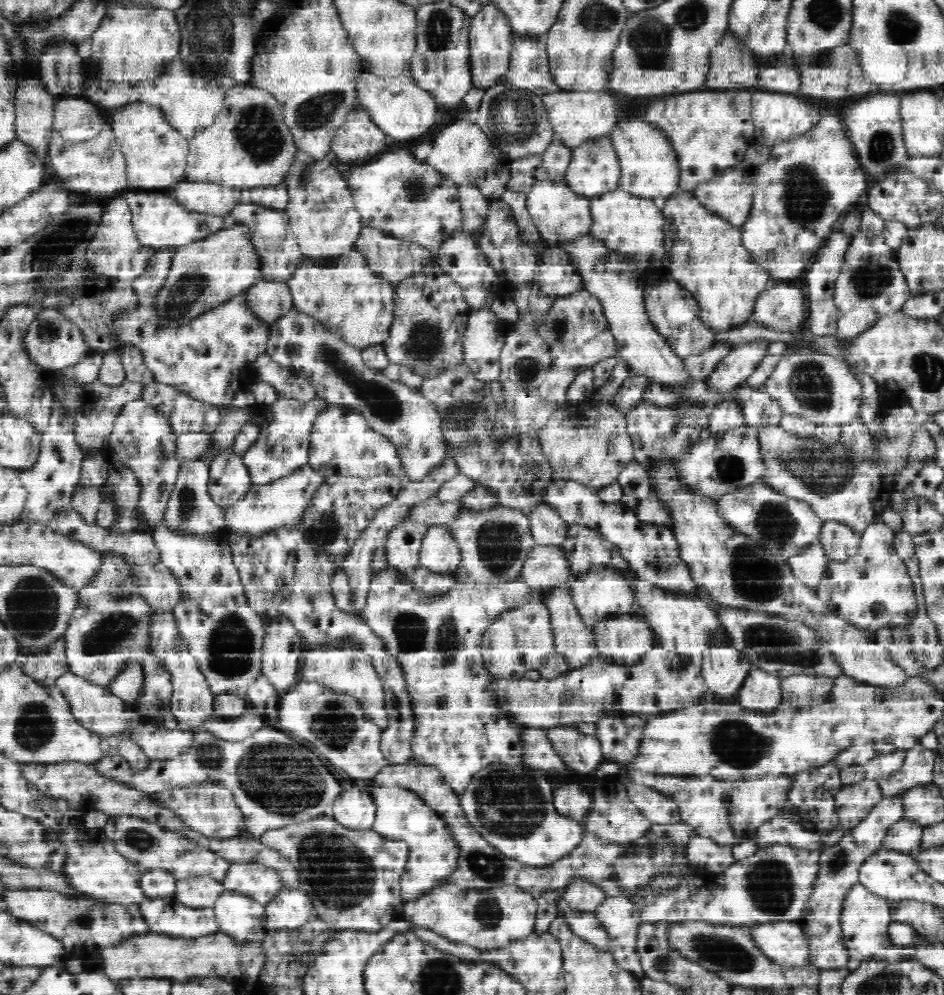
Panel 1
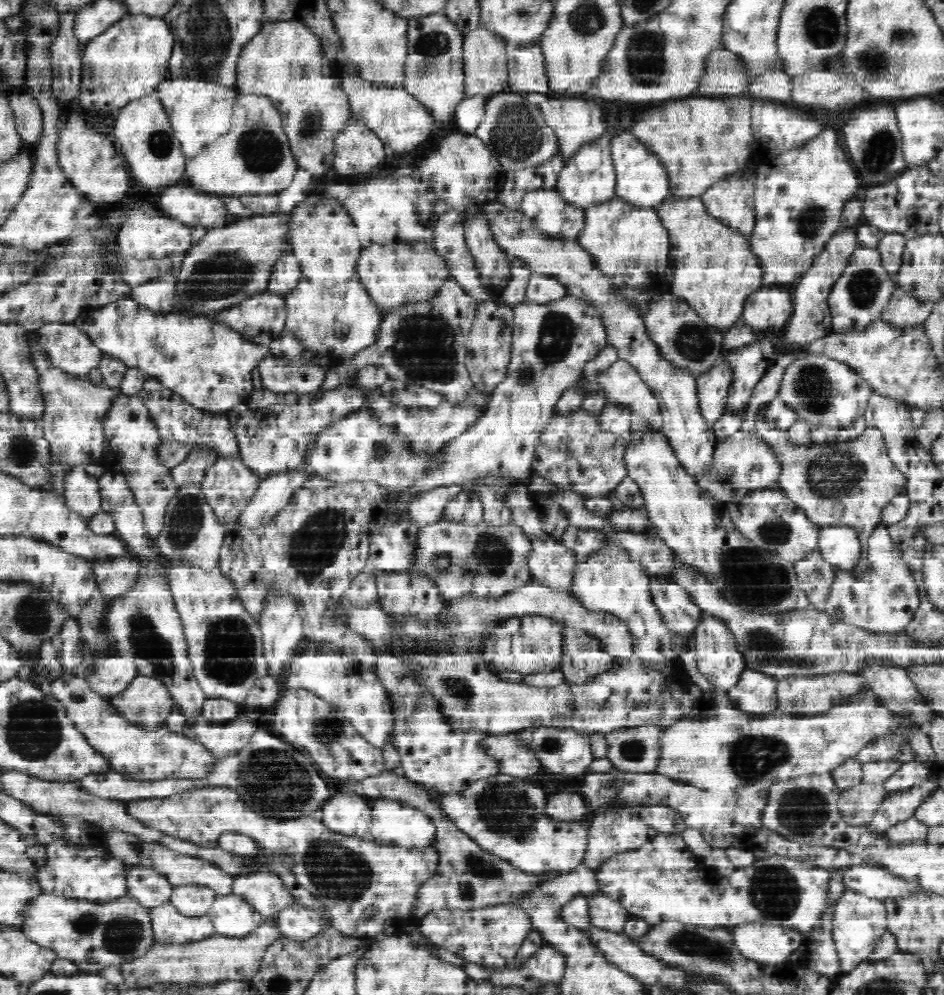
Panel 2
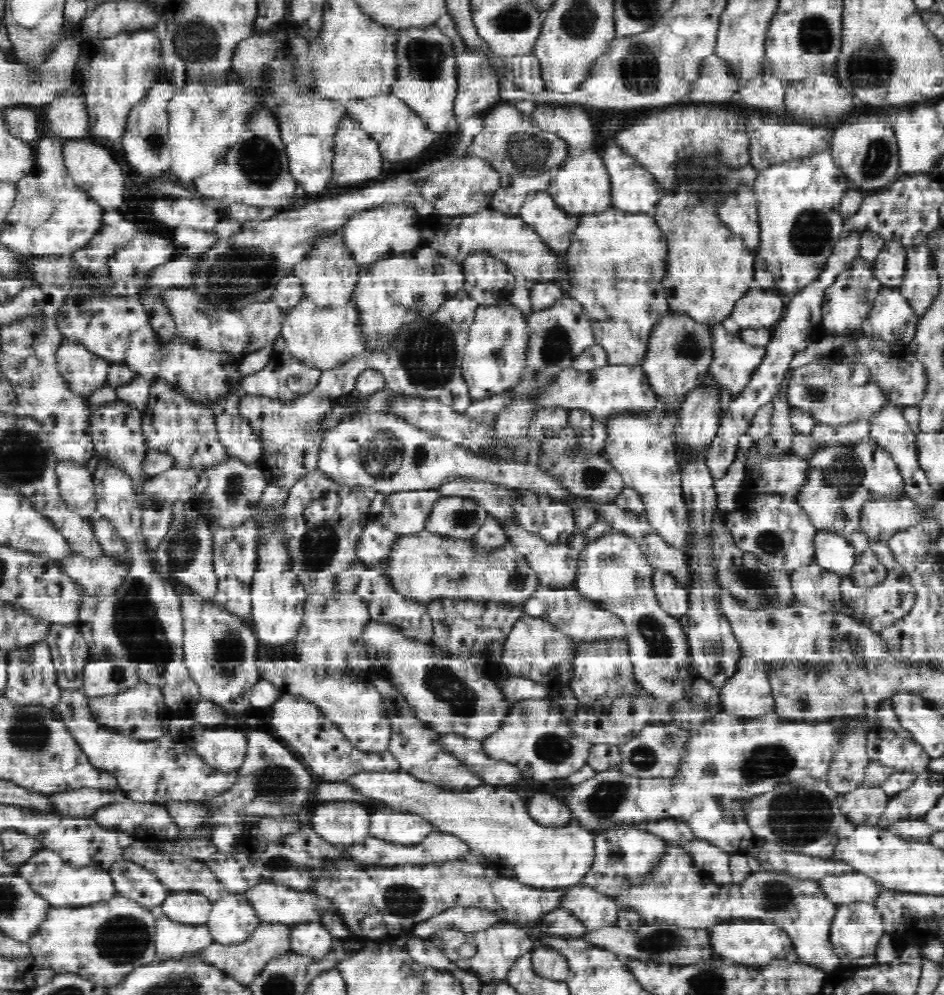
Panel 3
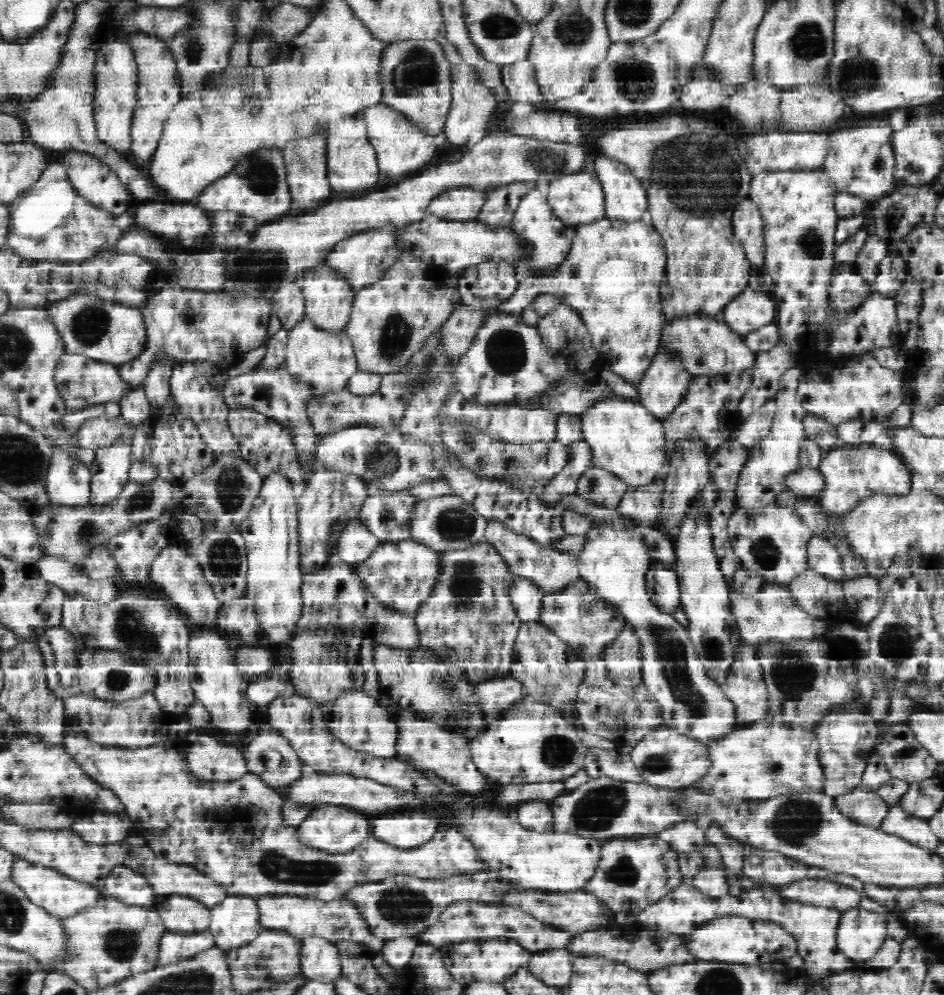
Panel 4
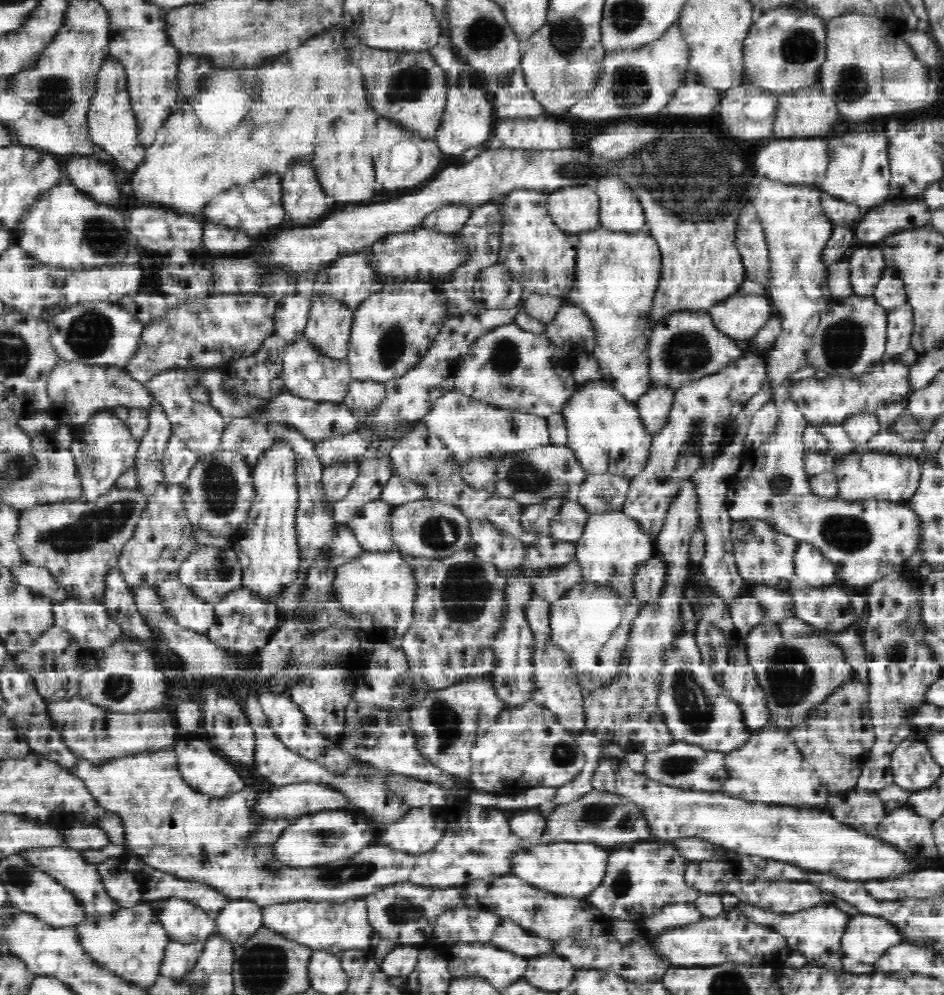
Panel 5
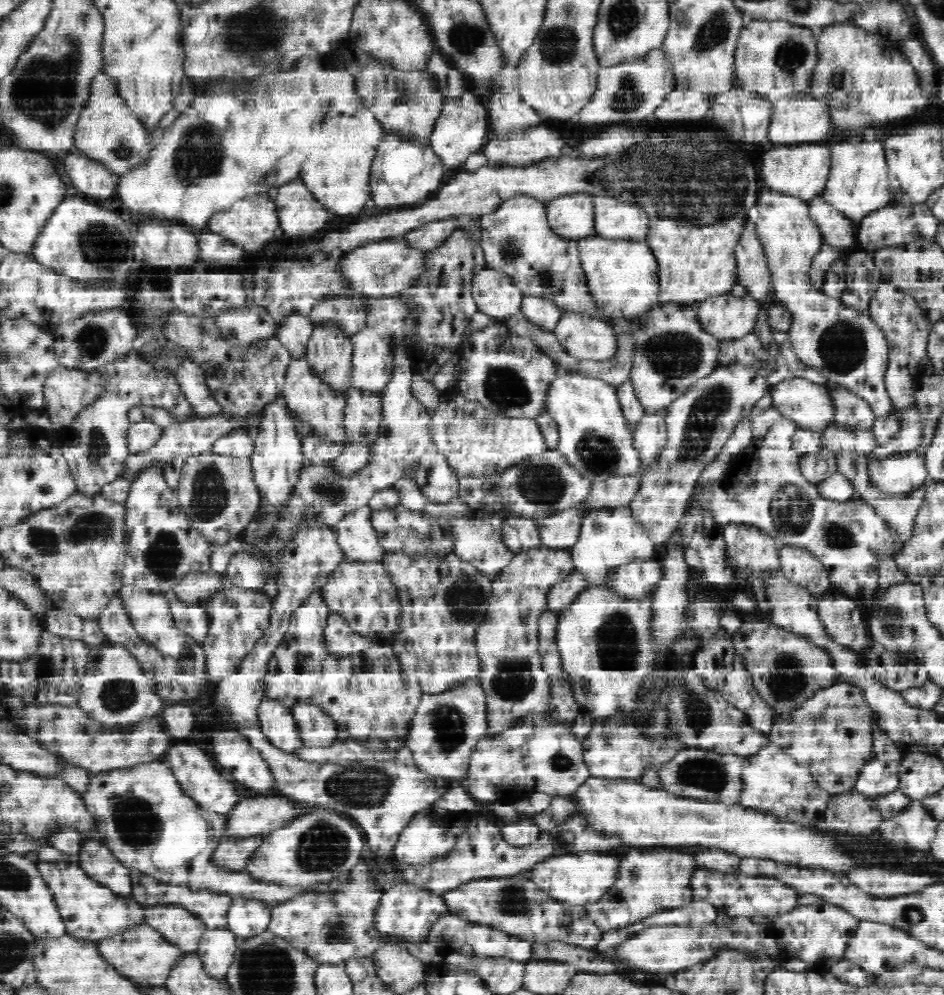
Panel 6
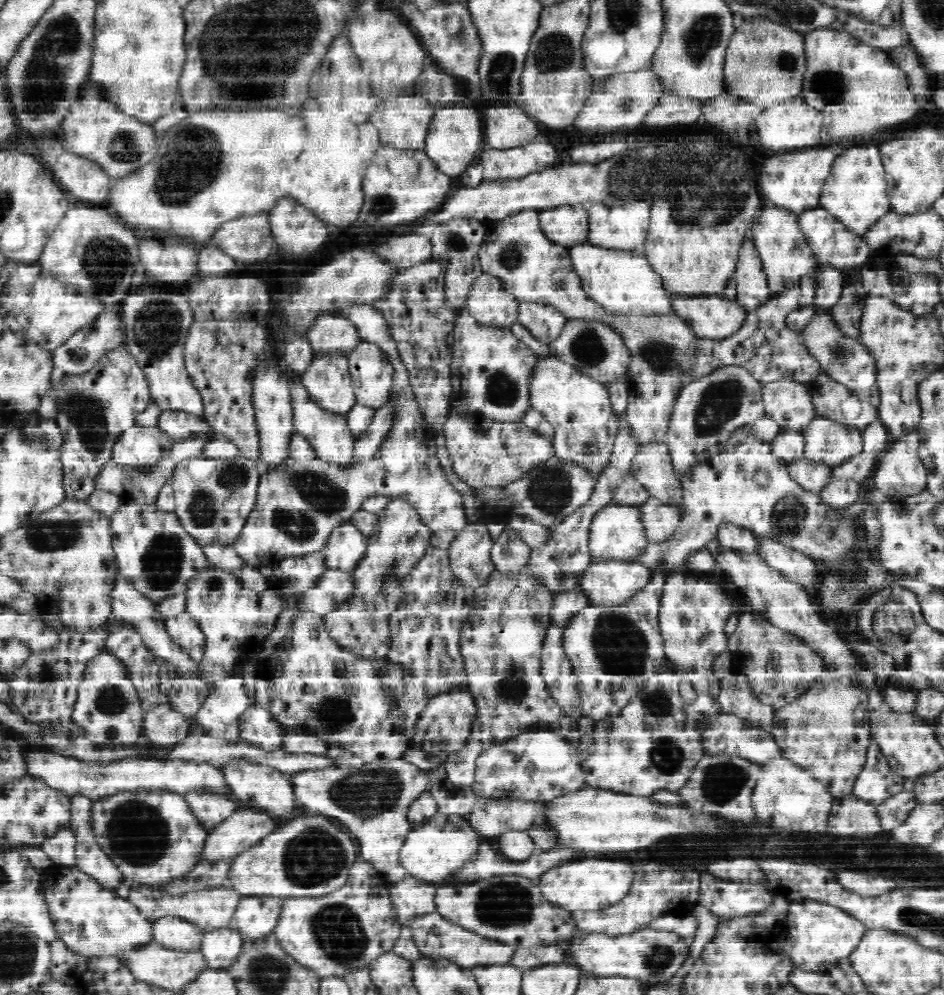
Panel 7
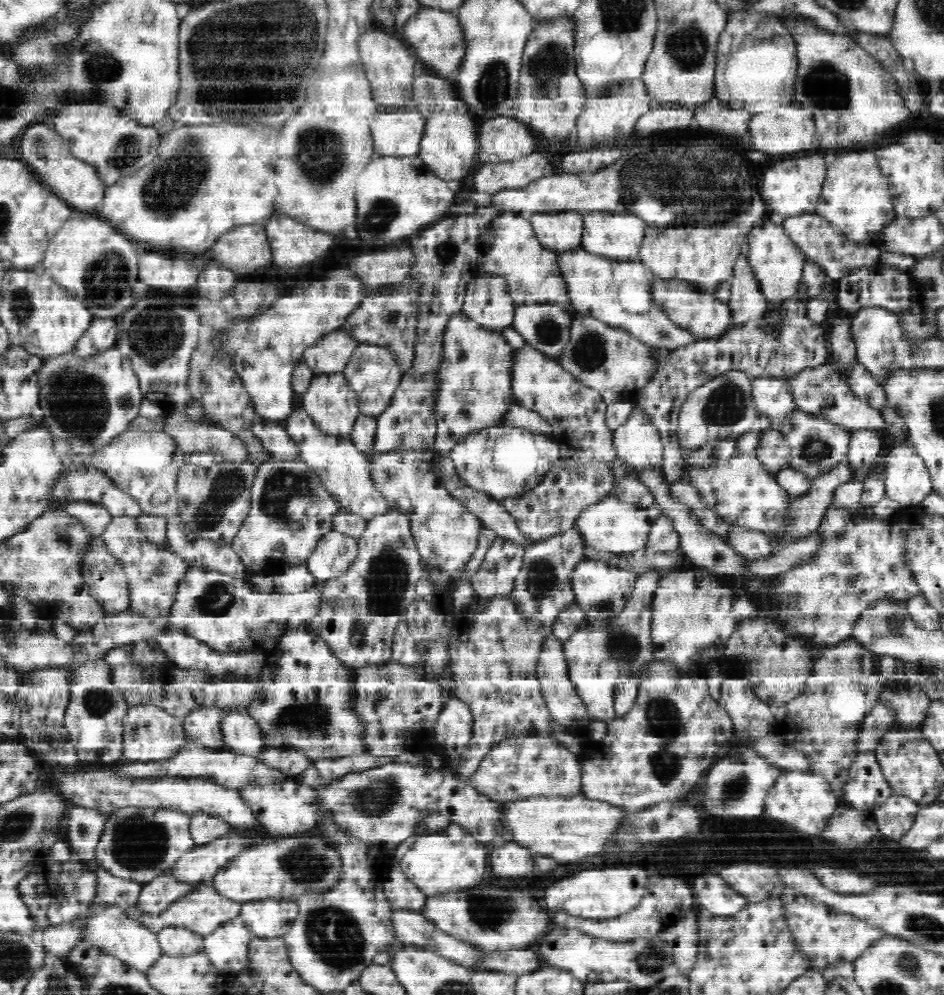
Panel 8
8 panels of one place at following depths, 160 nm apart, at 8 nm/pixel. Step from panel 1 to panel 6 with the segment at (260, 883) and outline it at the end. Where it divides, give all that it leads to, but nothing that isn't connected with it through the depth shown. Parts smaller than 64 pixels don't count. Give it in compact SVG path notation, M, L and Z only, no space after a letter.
M360 866L354 868L356 870L356 882L352 882L352 886L348 886L348 890L344 890L344 894L340 894L340 898L328 898L326 896L318 896L318 898L294 898L288 902L282 902L279 905L273 905L270 908L270 920L267 930L273 932L276 936L285 938L292 944L294 948L298 948L309 954L320 962L343 962L350 956L360 958L360 956L373 956L381 946L379 939L381 933L376 930L373 925L373 911L376 910L376 898L380 898L380 890L376 890L376 886L372 886L372 882L368 882L367 874L364 870L360 870Z

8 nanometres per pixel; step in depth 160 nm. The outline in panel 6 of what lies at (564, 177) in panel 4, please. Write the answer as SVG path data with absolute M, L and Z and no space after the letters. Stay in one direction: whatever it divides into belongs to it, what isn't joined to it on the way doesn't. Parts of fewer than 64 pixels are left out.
M587 192L563 194L546 202L547 219L562 238L594 235L596 219L593 195Z

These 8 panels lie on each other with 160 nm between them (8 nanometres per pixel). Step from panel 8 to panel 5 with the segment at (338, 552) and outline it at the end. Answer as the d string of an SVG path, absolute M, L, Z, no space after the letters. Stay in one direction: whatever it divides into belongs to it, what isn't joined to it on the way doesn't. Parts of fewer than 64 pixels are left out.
M384 498L363 504L348 523L366 551L396 549L392 537L391 518L397 505Z

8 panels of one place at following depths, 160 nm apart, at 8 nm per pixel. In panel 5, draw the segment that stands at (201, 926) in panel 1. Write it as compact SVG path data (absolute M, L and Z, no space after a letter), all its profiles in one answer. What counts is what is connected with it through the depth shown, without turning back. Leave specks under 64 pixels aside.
M169 939L160 962L160 974L175 975L177 978L186 974L188 970L192 970L205 946L204 939L197 939L196 942Z

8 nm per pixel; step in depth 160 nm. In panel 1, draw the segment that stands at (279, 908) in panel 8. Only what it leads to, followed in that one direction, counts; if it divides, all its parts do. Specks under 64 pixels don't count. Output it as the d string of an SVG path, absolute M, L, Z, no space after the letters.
M224 891L214 904L219 932L240 945L262 945L269 928L265 925L264 905L247 894Z

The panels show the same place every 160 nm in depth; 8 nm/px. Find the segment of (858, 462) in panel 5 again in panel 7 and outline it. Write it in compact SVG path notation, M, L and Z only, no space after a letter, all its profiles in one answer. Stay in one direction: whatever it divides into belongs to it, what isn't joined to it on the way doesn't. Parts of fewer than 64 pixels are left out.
M914 426L906 436L897 439L897 443L894 443L892 448L889 451L886 450L879 458L874 474L874 485L886 492L894 493L896 496L898 494L914 495L926 489L926 469L919 457L919 442L920 430L918 426Z

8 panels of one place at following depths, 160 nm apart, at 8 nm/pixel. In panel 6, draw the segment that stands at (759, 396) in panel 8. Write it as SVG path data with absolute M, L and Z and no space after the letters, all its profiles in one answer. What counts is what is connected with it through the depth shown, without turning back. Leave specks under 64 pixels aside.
M795 378L776 385L773 405L780 414L793 418L799 428L822 433L835 422L839 390L833 384L817 384L807 378Z

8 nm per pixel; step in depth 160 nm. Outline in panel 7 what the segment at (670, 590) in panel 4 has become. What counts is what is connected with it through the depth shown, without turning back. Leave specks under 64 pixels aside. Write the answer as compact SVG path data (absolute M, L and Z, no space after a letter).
M639 560L592 561L581 586L592 603L625 603L652 582L654 568Z

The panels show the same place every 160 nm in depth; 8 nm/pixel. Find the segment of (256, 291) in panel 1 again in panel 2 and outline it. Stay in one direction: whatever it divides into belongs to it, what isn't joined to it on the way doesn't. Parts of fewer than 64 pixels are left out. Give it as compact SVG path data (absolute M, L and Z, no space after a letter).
M266 290L236 302L234 306L215 315L224 323L232 324L236 330L244 332L247 338L269 345L285 328L286 298L280 293Z

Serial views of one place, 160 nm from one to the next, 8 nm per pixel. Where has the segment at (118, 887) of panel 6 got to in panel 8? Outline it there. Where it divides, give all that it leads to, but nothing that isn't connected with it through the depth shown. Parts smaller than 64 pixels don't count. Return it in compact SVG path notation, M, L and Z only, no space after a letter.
M68 806L66 809L65 828L68 828L68 840L73 853L82 860L87 867L93 869L98 860L95 855L100 832L104 828L105 815L94 808L82 806Z

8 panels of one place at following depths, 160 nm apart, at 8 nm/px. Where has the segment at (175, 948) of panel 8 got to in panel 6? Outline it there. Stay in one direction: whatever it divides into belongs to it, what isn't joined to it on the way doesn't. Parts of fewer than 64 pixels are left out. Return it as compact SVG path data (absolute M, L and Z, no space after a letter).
M180 904L144 906L144 919L182 951L197 951L207 926Z

